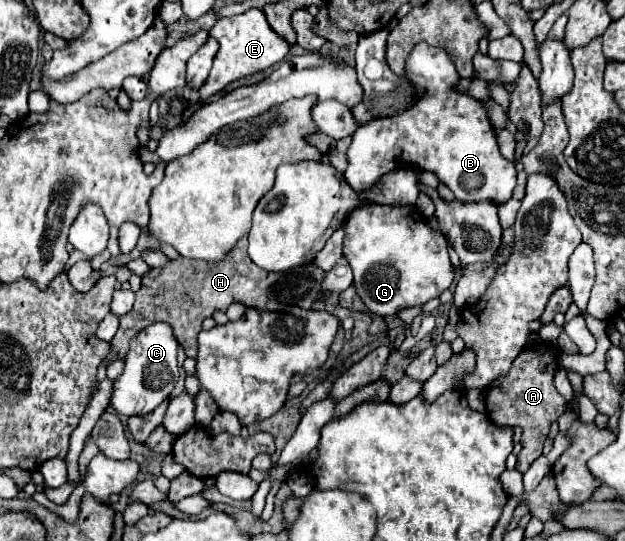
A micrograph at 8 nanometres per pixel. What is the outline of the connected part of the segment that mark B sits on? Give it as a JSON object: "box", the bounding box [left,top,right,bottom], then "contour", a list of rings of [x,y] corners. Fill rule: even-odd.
{"box":[344,42,516,204],"contour":[[[420,42],[418,48],[414,46],[406,58],[404,78],[418,86],[422,98],[400,116],[376,118],[356,130],[346,152],[348,168],[344,178],[350,188],[364,194],[384,174],[398,170],[398,164],[407,168],[415,164],[418,170],[438,174],[440,182],[444,182],[460,202],[494,200],[504,204],[510,200],[516,186],[516,168],[500,154],[486,108],[476,98],[460,94],[454,88],[460,82],[460,74],[446,48],[436,48],[426,42]]]}

